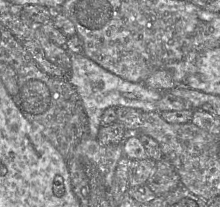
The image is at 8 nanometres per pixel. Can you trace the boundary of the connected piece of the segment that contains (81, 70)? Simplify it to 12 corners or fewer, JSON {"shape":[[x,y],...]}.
{"shape":[[72,55],[75,87],[95,139],[105,109],[157,112],[161,91]]}

